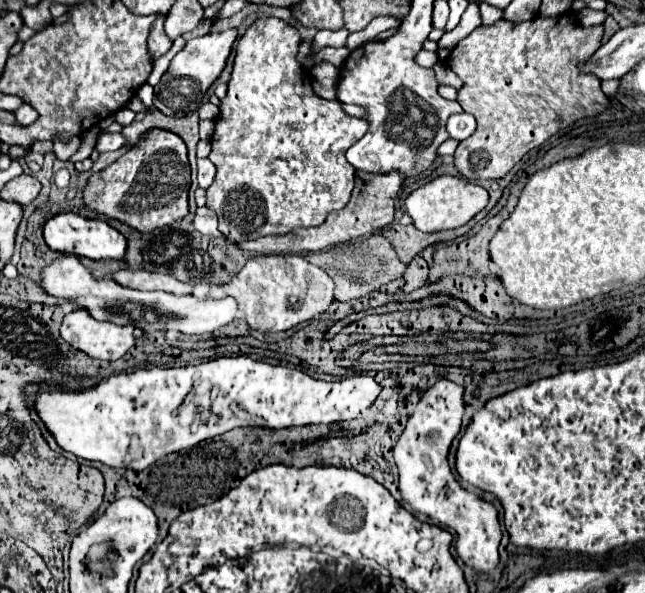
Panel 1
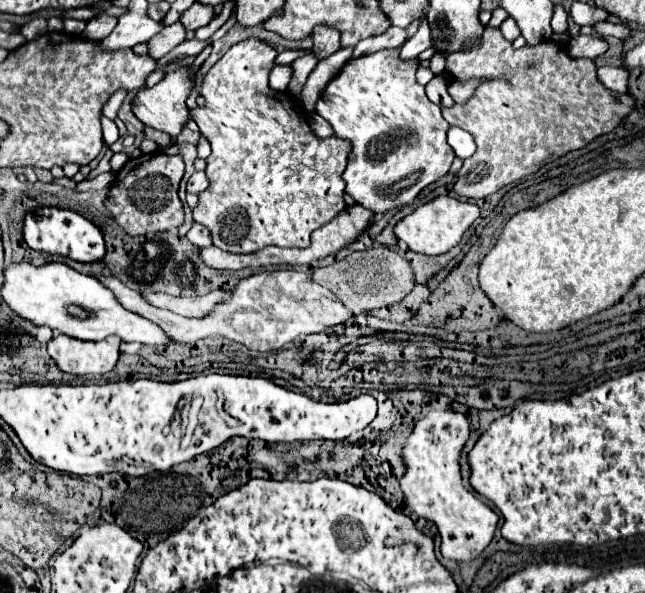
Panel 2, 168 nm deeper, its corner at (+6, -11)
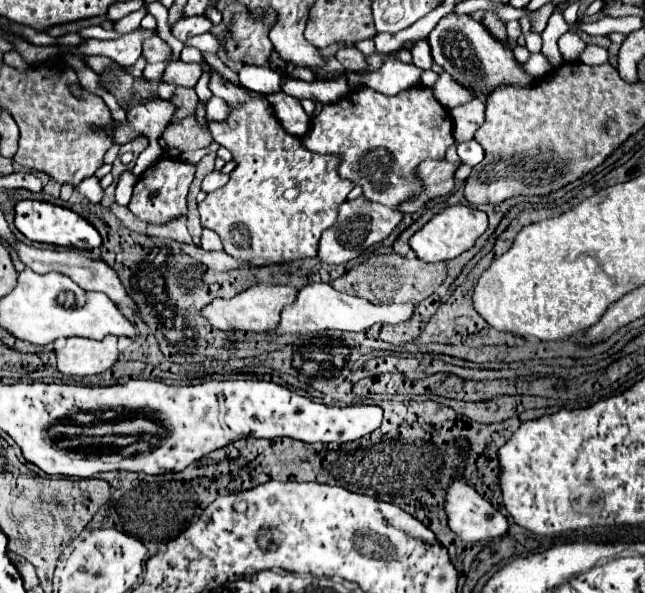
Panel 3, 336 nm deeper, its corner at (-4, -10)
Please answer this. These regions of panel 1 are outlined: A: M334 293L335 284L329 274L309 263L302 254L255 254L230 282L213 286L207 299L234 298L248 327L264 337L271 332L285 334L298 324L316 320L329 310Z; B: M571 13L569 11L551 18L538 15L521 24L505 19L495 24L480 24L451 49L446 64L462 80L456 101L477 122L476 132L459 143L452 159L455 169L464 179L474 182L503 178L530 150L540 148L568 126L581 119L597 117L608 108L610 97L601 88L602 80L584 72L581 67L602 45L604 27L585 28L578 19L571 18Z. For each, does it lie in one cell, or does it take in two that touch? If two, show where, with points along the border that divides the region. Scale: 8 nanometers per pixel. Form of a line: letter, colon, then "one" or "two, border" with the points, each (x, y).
A: one
B: one

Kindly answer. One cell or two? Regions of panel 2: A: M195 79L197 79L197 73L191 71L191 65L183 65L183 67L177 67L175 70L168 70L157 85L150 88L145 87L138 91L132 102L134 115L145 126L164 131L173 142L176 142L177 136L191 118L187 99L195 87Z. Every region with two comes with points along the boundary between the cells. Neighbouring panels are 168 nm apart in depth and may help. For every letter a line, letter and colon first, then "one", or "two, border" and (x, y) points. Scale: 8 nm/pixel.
A: one

